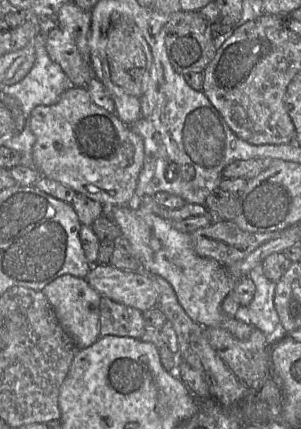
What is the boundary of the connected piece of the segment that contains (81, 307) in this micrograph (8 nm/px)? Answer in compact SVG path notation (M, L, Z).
M65 274L47 284L41 291L54 309L62 328L79 350L91 346L99 339L101 295L89 285L85 278Z

